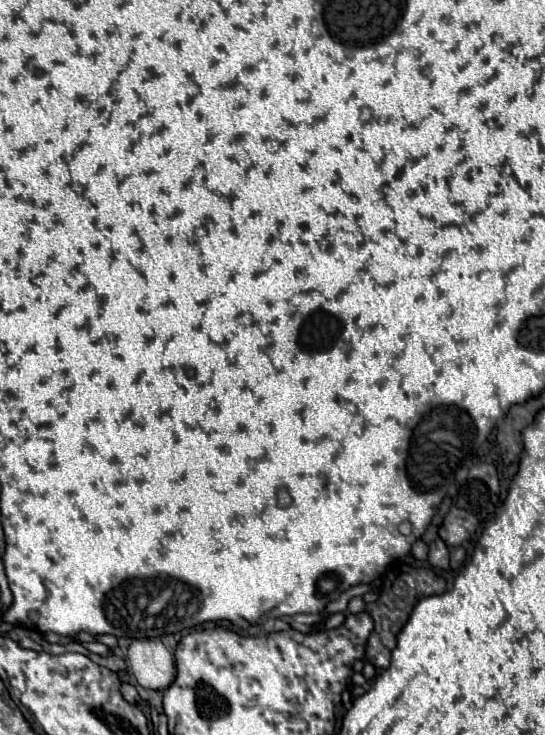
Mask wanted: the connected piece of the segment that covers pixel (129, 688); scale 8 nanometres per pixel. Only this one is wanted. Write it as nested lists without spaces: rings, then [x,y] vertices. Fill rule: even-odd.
[[[123,683],[123,685],[121,685],[121,695],[123,695],[123,699],[129,701],[131,705],[141,705],[141,703],[145,703],[143,697],[139,695],[139,691],[137,691],[131,683]]]

